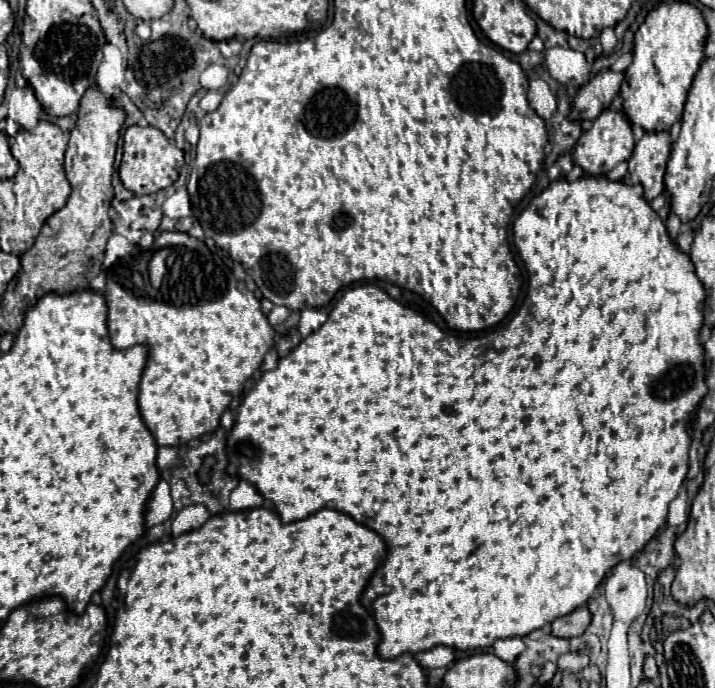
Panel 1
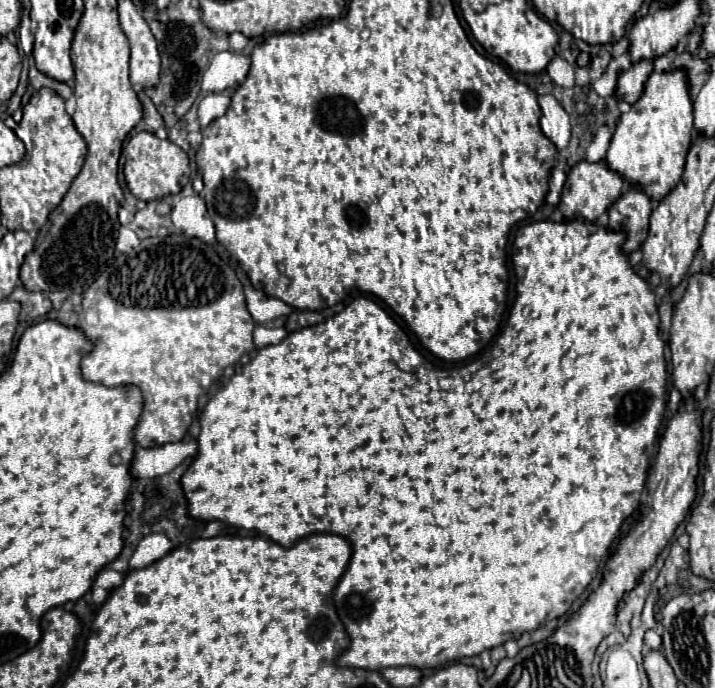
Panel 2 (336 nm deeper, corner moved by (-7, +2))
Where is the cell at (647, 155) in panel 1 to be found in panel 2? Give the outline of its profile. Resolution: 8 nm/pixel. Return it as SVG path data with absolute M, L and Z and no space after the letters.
M631 185L609 207L609 229L617 231L617 227L621 227L627 233L627 241L623 245L625 253L635 251L645 241L651 211L651 199L641 185Z

